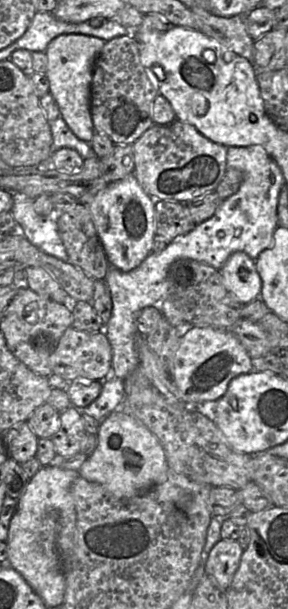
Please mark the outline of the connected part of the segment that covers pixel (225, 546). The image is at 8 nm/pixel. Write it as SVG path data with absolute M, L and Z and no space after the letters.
M221 539L209 552L205 574L209 575L221 590L226 590L237 571L243 550L237 540Z

